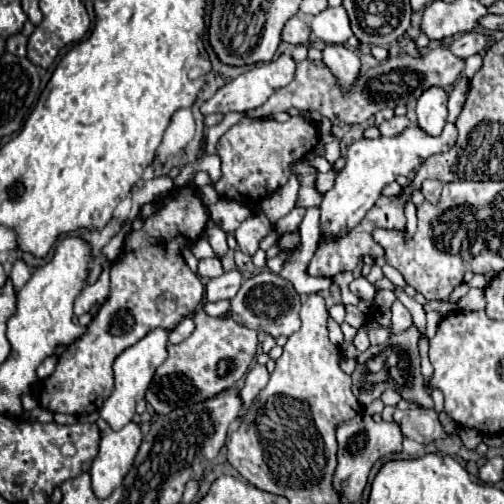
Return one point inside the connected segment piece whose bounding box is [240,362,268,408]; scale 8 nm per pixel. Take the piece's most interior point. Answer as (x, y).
(256, 379)

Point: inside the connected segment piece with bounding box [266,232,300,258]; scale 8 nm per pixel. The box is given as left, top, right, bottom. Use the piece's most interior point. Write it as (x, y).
(289, 241)

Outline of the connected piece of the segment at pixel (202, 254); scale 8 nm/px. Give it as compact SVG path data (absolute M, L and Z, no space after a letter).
M200 239L191 246L192 253L198 259L214 257L214 251L206 239Z

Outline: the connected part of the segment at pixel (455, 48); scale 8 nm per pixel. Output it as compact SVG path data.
M472 30L472 32L466 32L466 34L460 34L452 40L452 52L460 58L468 58L472 54L480 54L488 48L490 44L490 36L488 34L482 34L478 30Z

